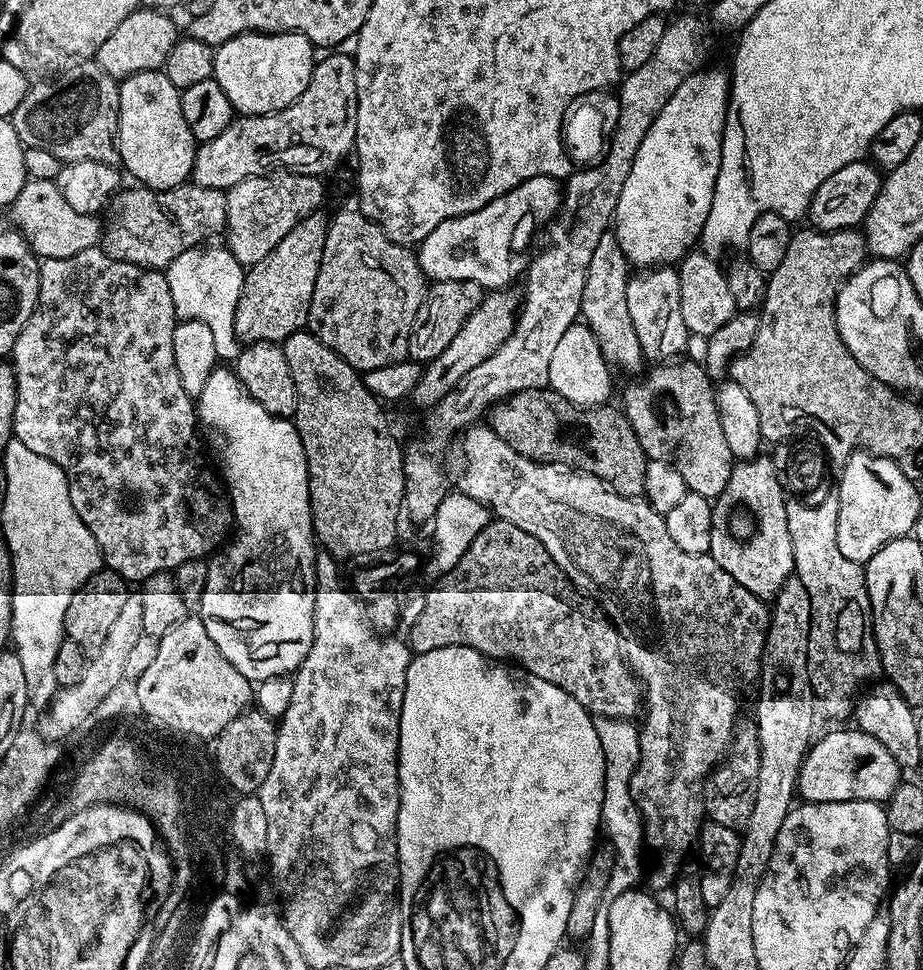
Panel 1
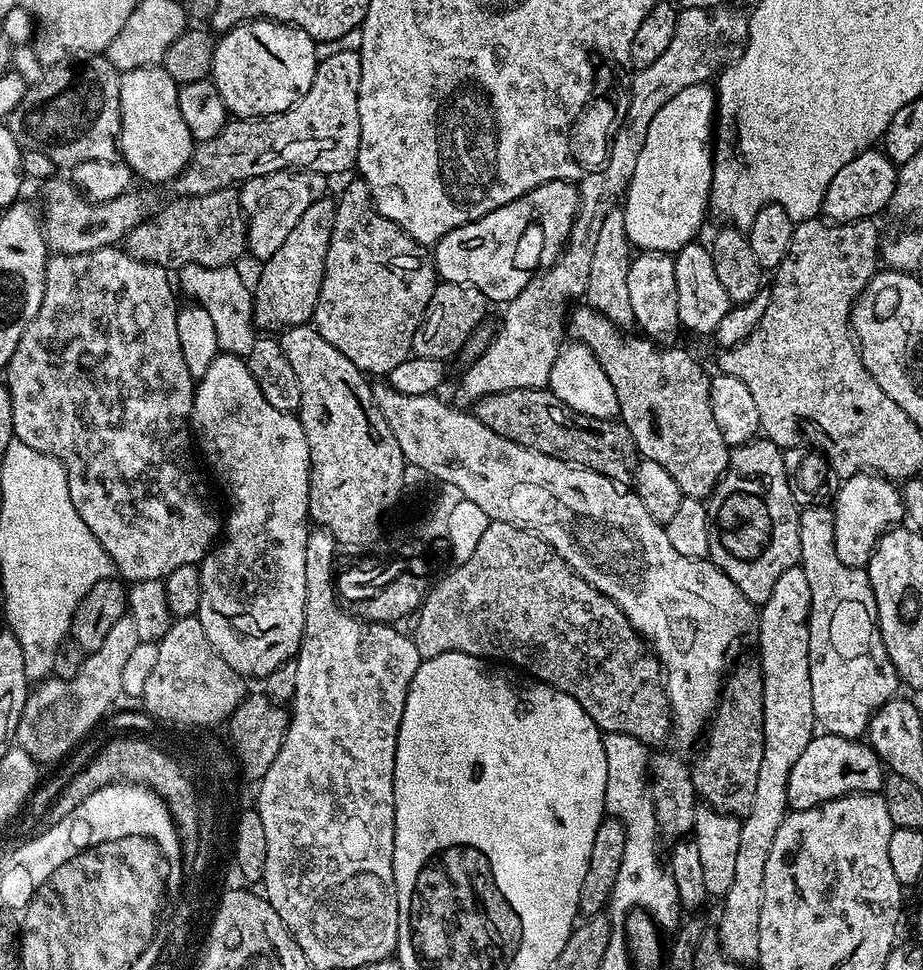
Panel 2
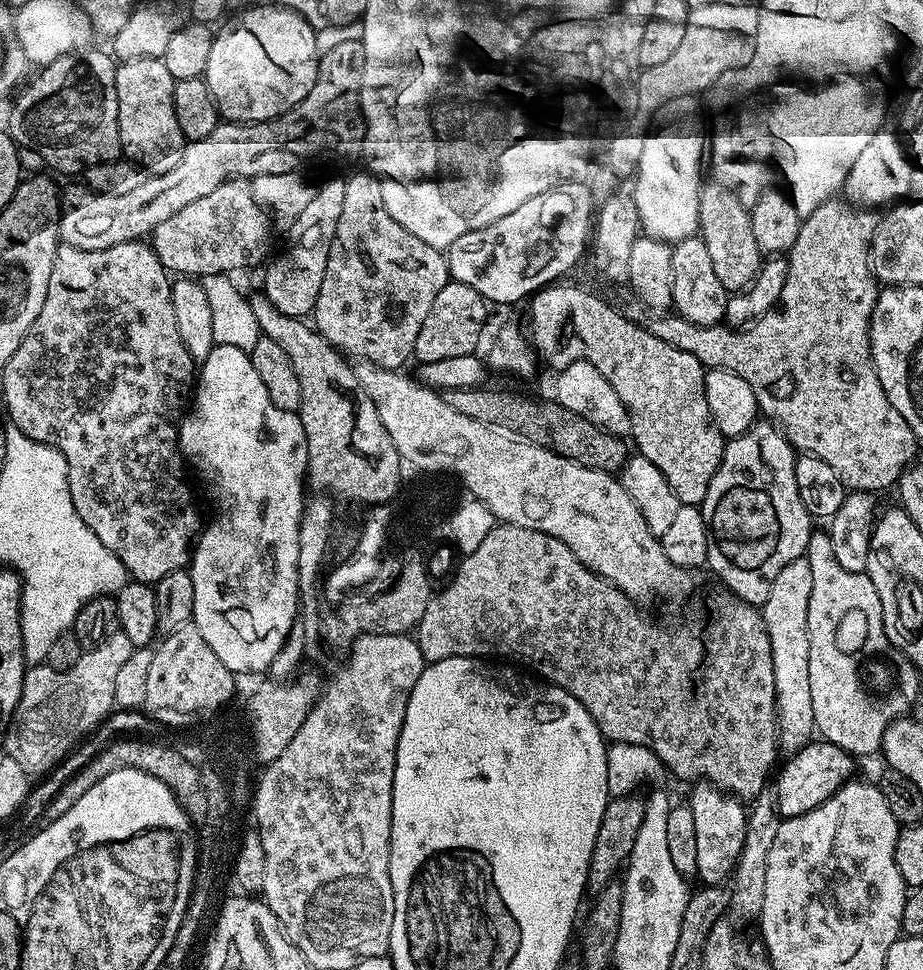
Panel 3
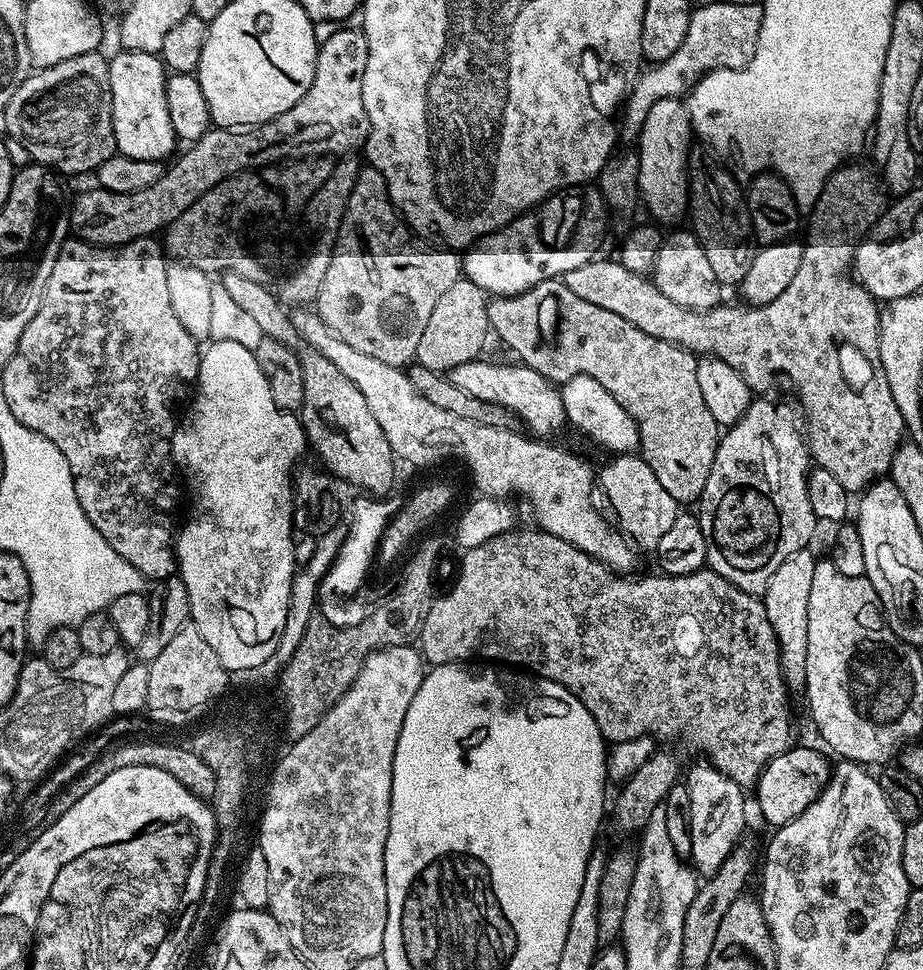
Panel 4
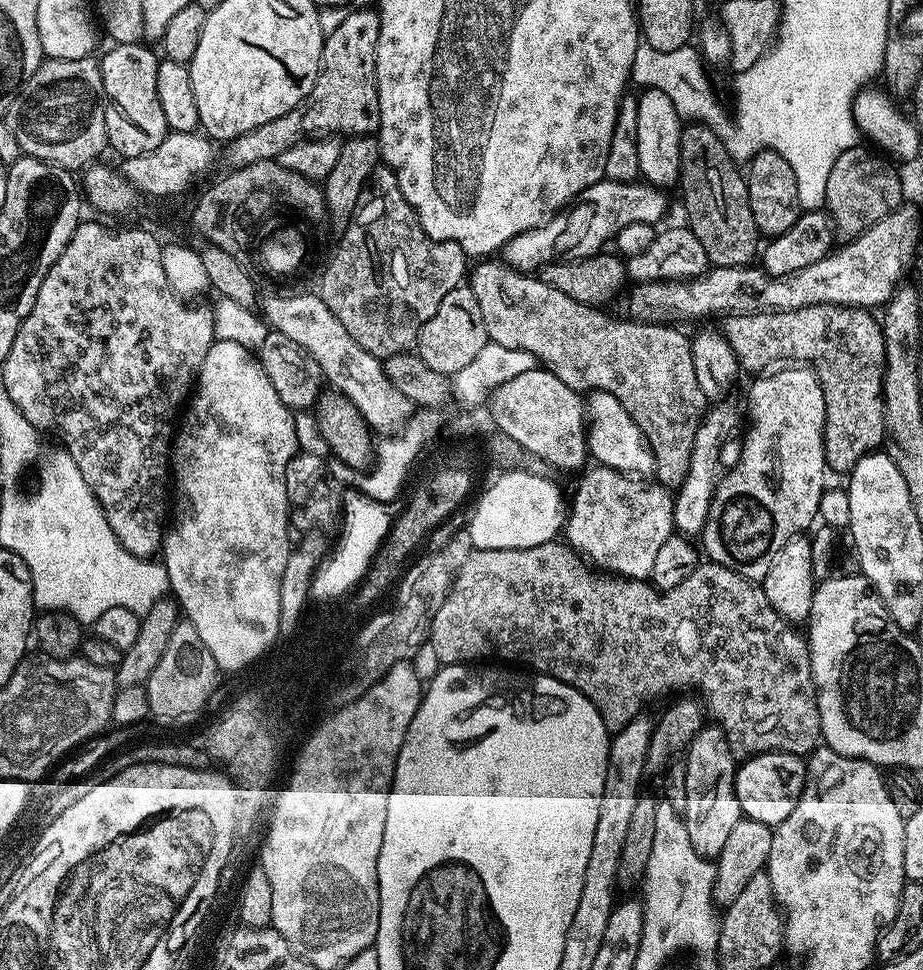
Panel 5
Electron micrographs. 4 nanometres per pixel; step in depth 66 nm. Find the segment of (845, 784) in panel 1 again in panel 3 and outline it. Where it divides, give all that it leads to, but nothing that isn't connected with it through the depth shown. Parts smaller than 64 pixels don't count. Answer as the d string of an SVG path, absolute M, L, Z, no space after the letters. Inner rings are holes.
M823 738L813 739L804 748L787 757L784 765L779 765L774 776L776 792L774 803L781 817L801 816L814 810L822 802L826 802L843 784L849 783L856 772L857 761L846 750L834 746ZM780 770L780 773L779 773Z

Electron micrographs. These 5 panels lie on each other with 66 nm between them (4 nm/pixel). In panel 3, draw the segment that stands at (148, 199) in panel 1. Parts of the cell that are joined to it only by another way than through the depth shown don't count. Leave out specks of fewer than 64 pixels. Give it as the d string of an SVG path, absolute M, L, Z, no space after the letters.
M247 179L222 182L222 186L206 194L206 198L190 202L190 206L178 210L178 214L166 218L166 222L158 222L150 237L154 254L158 254L162 266L169 273L184 278L223 276L235 273L235 268L263 265L264 255L268 252L270 220L252 220L250 208L257 207L258 212L266 211L252 193Z

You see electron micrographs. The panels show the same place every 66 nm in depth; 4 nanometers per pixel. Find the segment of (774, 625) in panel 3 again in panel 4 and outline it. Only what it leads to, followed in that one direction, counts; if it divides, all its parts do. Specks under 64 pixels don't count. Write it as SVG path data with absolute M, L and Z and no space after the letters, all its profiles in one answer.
M811 547L799 548L794 554L790 554L790 558L786 558L786 562L782 562L782 566L778 566L778 570L774 570L774 574L770 574L768 585L762 597L764 601L764 609L766 610L766 618L770 618L770 626L774 626L774 634L778 638L778 646L780 647L780 665L782 666L782 674L787 682L789 689L793 693L803 693L804 683L806 682L806 654L808 653L808 607L810 606L810 586L814 582L814 566L816 565L817 553L812 553Z

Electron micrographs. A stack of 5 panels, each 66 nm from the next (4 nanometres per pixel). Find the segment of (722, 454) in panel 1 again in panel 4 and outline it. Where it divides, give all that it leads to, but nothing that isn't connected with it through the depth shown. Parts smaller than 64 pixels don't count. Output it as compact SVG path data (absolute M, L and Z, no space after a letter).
M560 278L543 280L538 286L520 293L519 296L497 296L489 299L488 327L494 333L495 339L497 336L516 355L513 357L518 358L519 363L538 370L538 374L542 374L557 386L562 386L575 376L589 376L602 382L602 386L606 386L606 390L610 390L610 394L614 394L614 398L618 398L618 402L627 410L630 418L634 418L640 435L639 455L643 456L644 461L650 466L650 470L654 470L654 474L658 477L658 482L662 482L666 494L670 494L670 498L674 498L677 505L680 506L684 506L684 504L695 505L699 501L702 490L706 490L706 478L710 478L710 470L714 466L716 448L720 445L722 428L721 425L714 422L714 414L710 414L710 410L706 410L706 401L703 400L702 390L698 386L697 357L693 353L687 352L685 348L679 348L676 344L662 342L662 338L650 338L650 334L642 334L642 330L638 330L638 326L626 322L626 318L618 318L618 314L614 314L614 310L602 310L602 306L593 306L591 302L585 302L584 299L578 298L578 294L573 294Z

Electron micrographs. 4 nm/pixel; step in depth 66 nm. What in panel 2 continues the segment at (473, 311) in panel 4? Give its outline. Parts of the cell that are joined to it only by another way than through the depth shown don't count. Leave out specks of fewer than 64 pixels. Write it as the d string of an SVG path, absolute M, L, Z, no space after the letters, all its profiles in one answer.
M437 283L424 311L420 330L414 334L412 355L451 361L451 356L455 352L459 353L472 333L485 323L484 315L487 314L488 308L490 308L490 301L472 284Z

